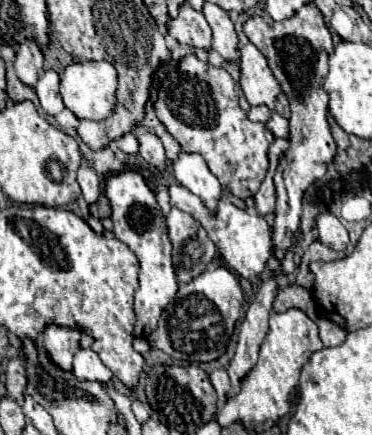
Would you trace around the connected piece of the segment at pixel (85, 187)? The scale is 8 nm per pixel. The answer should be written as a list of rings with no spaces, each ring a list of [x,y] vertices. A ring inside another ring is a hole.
[[[84,160],[78,170],[78,182],[80,182],[82,196],[84,196],[86,204],[94,204],[100,196],[100,178],[96,176],[96,172],[92,170],[88,160]]]

